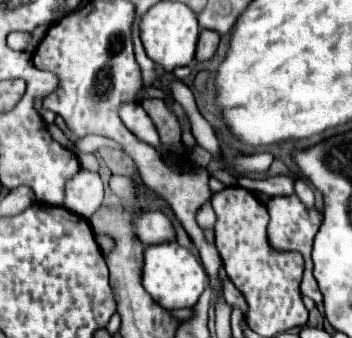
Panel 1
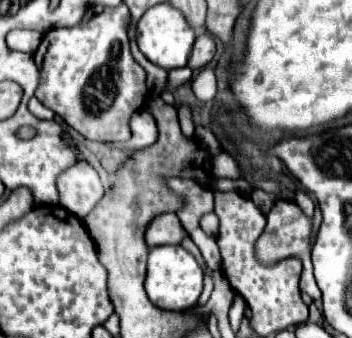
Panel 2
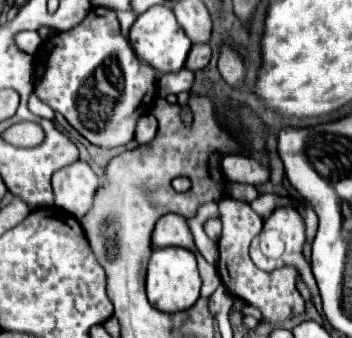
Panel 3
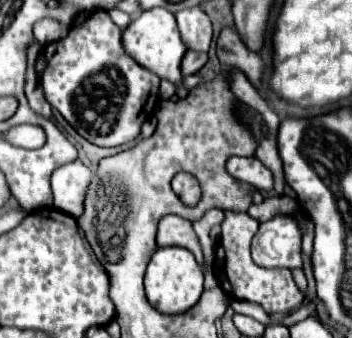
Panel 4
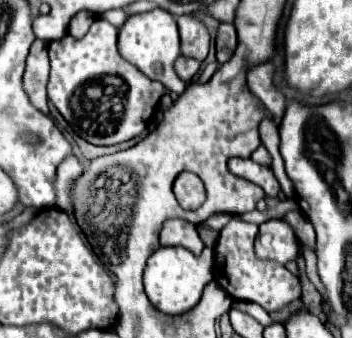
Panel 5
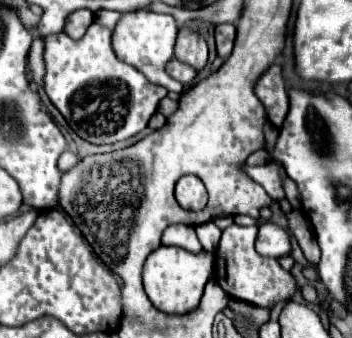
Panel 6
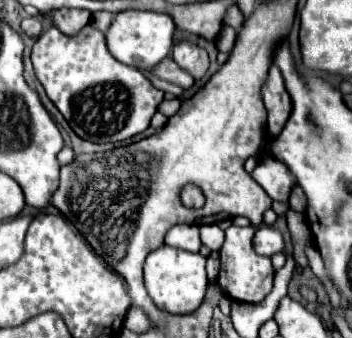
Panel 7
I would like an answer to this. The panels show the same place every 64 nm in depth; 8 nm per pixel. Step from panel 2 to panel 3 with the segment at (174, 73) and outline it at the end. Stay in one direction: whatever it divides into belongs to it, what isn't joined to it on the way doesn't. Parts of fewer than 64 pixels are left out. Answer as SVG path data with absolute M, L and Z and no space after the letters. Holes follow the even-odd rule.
M182 68L180 72L168 73L161 76L157 83L158 97L166 98L170 94L177 95L189 91L194 84L195 76L190 70Z

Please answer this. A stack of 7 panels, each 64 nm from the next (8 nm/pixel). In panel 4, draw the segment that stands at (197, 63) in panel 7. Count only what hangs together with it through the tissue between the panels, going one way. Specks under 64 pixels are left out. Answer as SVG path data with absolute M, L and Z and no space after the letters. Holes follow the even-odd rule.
M200 8L180 10L176 14L176 22L184 44L188 44L188 50L208 52L212 42L212 24Z

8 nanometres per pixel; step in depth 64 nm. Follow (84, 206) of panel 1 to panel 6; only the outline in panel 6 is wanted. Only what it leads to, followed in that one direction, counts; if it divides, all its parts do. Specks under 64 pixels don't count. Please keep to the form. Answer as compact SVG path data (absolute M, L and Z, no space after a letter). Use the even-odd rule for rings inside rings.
M64 150L62 156L60 156L60 160L58 160L58 168L60 168L62 172L66 172L66 170L70 170L72 166L76 166L76 162L78 162L78 156L76 156L74 152L70 152L70 150Z

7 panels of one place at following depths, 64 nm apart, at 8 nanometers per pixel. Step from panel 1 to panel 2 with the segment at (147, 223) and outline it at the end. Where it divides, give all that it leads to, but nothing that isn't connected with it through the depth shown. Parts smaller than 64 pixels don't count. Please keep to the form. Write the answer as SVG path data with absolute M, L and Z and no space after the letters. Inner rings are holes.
M160 214L146 230L146 244L150 248L160 244L180 244L184 236L184 226L180 224L180 218L176 214Z

